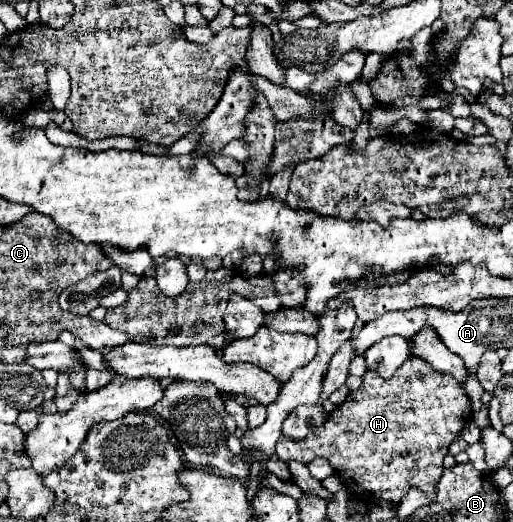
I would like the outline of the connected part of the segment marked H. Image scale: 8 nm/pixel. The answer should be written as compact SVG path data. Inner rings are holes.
M410 357L390 379L380 379L366 371L360 389L348 393L346 401L328 413L324 425L310 431L302 441L290 443L286 437L278 439L276 455L282 461L310 463L314 457L324 457L334 467L336 475L346 483L346 487L362 501L390 501L394 505L408 493L410 487L422 493L434 493L436 481L442 477L442 461L448 453L450 443L460 435L464 425L472 419L472 409L464 385L452 375L434 371L424 359Z

